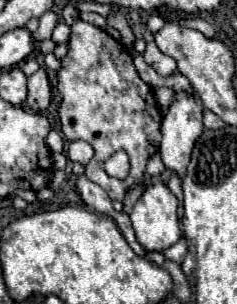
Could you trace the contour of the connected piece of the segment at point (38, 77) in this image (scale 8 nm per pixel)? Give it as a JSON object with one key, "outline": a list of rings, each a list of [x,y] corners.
{"outline":[[[39,69],[27,79],[27,99],[23,107],[29,107],[33,111],[45,111],[51,103],[51,83],[47,79],[47,73]]]}

